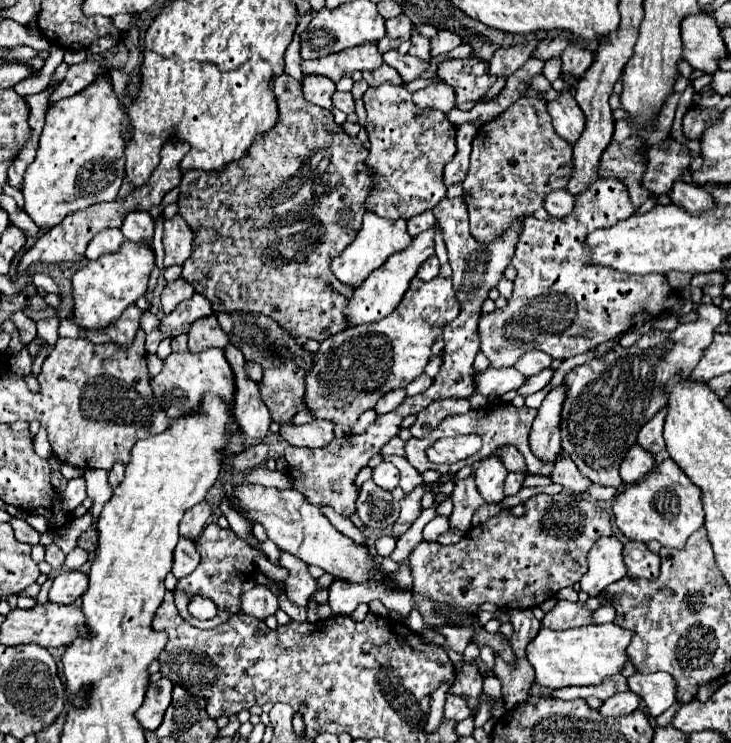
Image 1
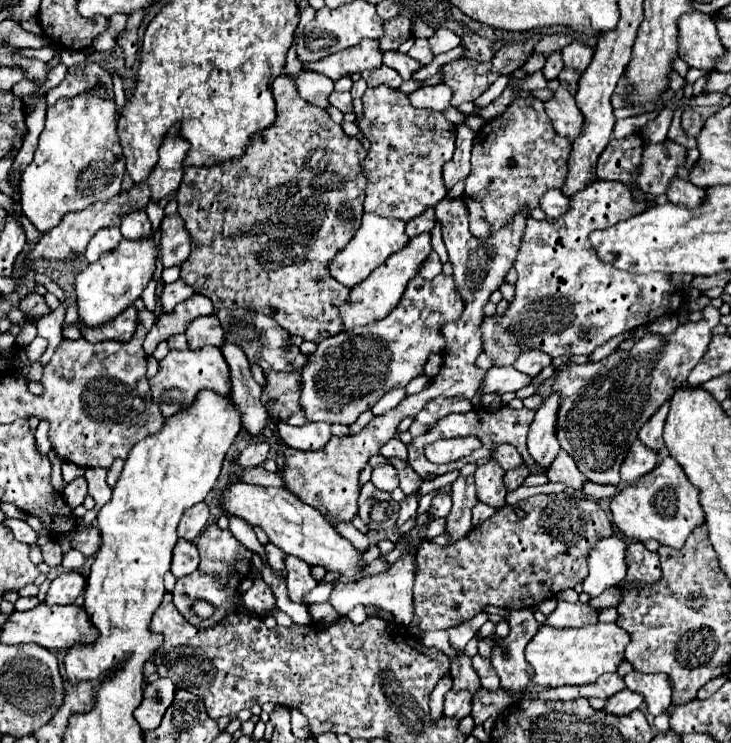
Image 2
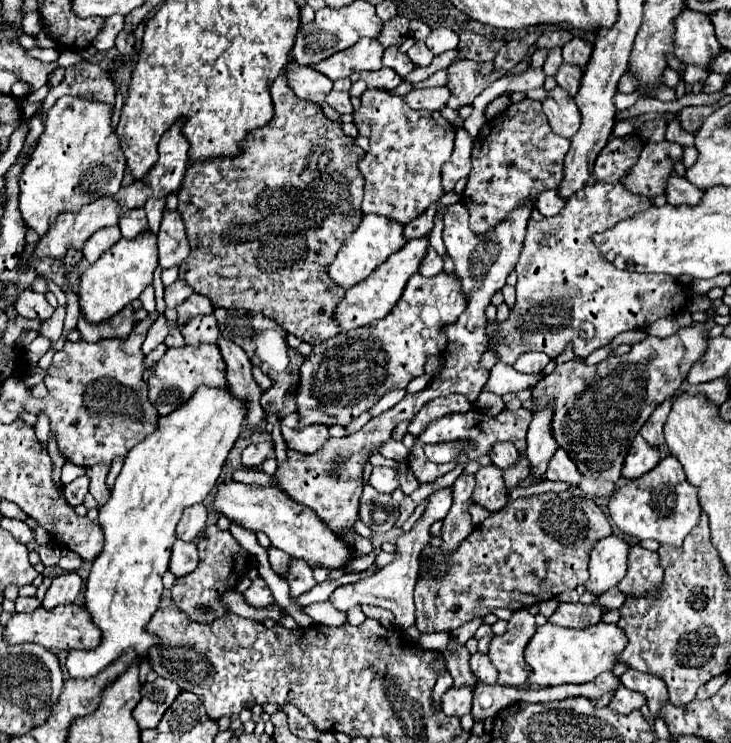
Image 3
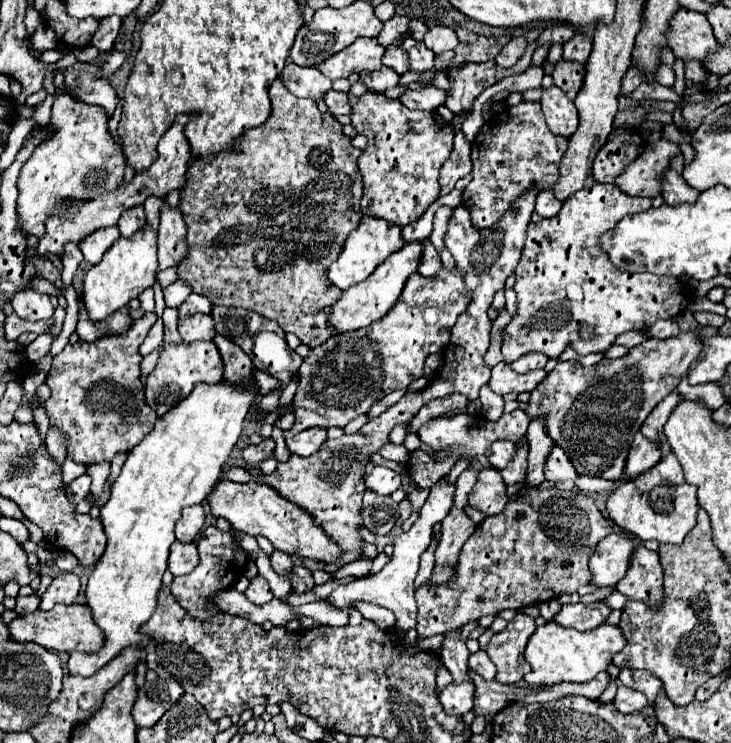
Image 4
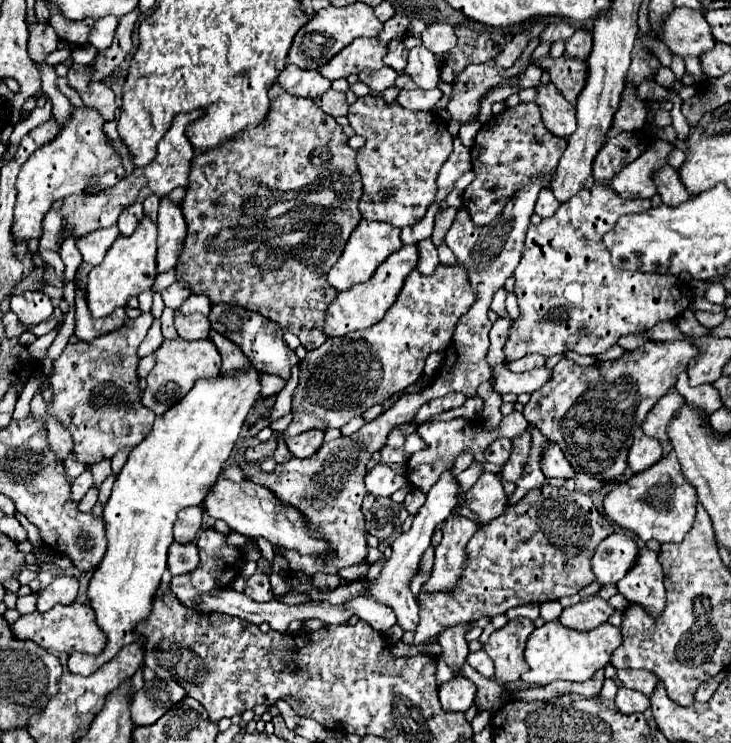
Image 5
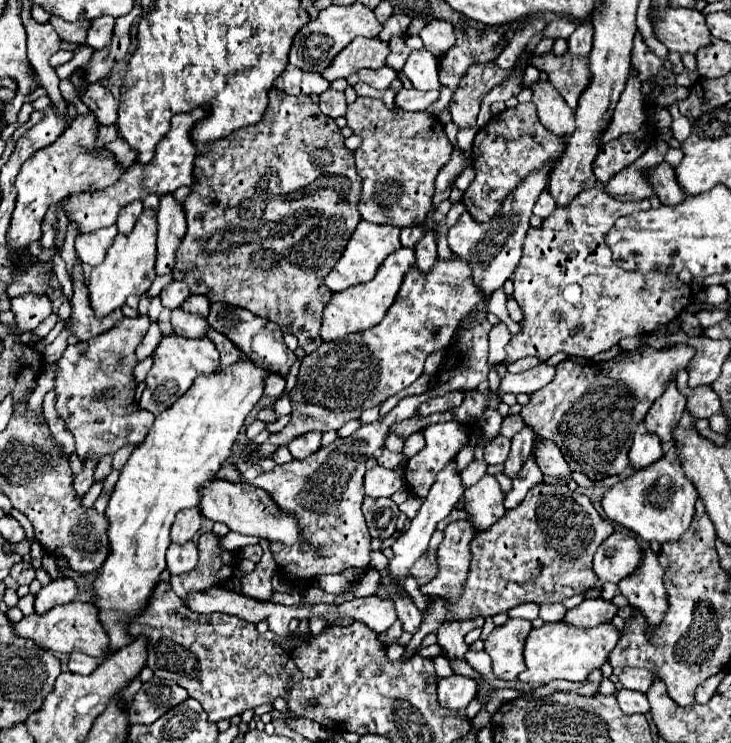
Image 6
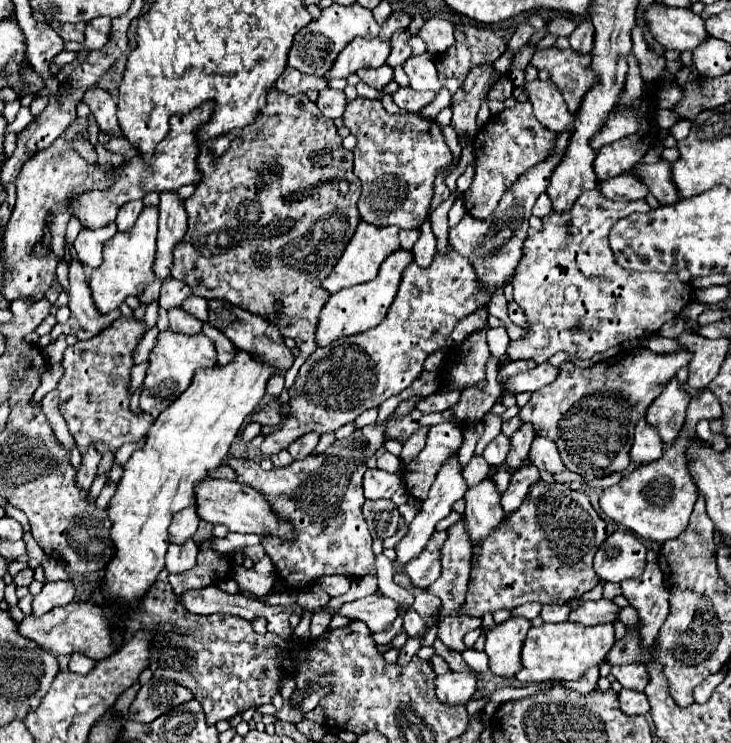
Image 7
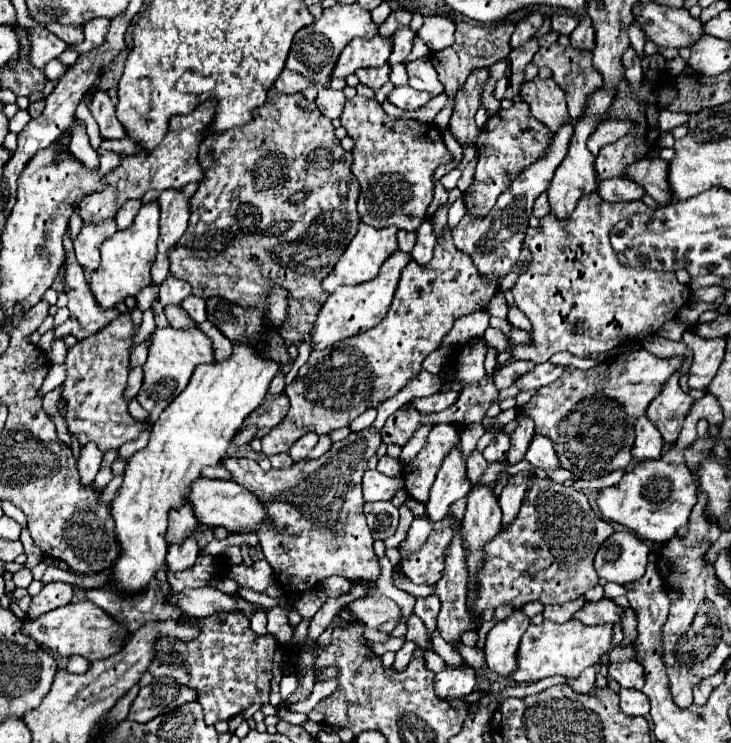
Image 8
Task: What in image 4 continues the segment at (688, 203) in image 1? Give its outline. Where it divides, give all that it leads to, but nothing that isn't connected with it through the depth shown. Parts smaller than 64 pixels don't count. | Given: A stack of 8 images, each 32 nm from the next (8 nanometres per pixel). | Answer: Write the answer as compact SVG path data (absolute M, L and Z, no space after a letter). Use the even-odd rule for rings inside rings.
M666 168L666 172L662 174L662 198L668 206L694 202L696 196L698 192L692 190L674 168Z

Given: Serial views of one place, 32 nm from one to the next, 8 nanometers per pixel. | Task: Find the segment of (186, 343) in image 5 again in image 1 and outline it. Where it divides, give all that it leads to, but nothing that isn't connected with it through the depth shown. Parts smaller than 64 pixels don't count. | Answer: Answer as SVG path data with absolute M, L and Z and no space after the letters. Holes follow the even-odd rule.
M206 348L204 352L172 352L164 360L164 368L158 376L150 380L152 392L160 406L164 408L168 418L178 418L182 414L190 414L198 408L200 398L204 392L212 392L220 396L224 402L234 400L234 376L232 368L228 366L224 352L220 348Z

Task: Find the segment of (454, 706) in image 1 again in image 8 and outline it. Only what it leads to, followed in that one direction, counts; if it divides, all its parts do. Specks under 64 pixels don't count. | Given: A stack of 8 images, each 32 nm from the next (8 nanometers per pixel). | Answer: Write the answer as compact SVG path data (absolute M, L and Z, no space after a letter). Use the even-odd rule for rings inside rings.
M466 664L462 668L446 666L436 674L434 686L440 698L462 698L476 688L476 672Z

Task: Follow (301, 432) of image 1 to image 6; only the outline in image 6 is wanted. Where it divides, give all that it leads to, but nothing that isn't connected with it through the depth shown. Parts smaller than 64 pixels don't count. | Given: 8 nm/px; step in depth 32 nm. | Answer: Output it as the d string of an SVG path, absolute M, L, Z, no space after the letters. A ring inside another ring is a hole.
M306 432L304 436L294 438L294 440L288 444L288 450L290 450L290 454L292 454L296 460L304 460L306 456L314 454L314 452L320 448L320 438L322 438L320 432Z

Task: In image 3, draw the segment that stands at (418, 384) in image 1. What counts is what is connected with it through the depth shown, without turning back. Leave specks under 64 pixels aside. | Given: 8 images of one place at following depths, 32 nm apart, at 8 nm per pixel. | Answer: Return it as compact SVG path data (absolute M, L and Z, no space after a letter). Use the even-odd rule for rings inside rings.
M423 374L422 376L415 378L410 382L410 384L408 384L408 386L406 387L406 392L409 394L417 393L426 388L426 386L430 384L431 380L432 378L430 376Z

